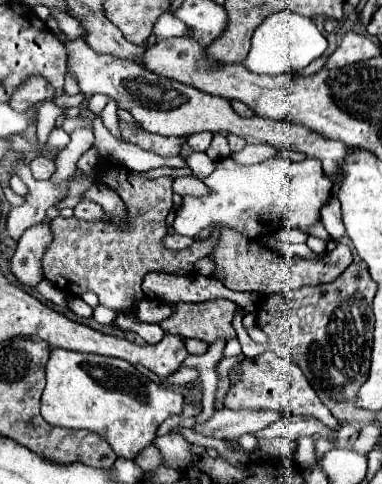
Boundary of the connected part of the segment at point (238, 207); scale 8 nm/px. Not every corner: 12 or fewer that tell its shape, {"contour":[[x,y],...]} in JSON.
{"contour":[[216,161],[212,193],[184,197],[172,225],[248,239],[262,223],[306,231],[332,181],[320,161]]}

